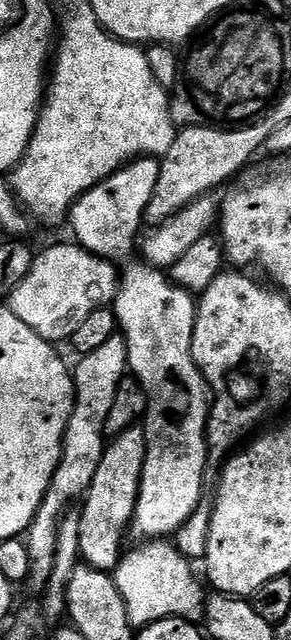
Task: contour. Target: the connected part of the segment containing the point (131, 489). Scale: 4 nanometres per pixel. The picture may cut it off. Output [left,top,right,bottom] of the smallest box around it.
[80,426,146,570]

